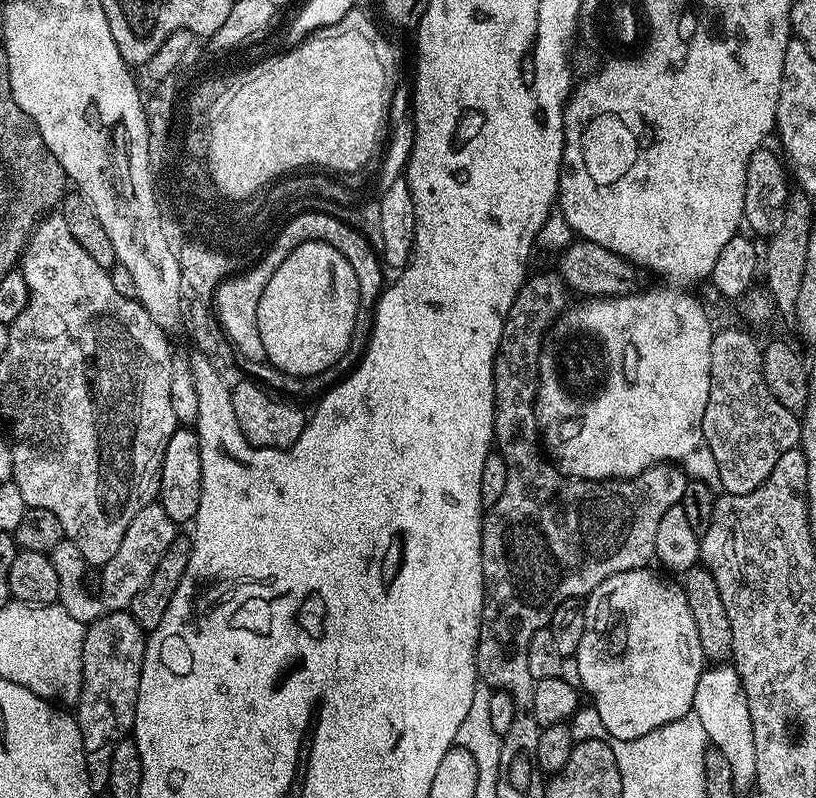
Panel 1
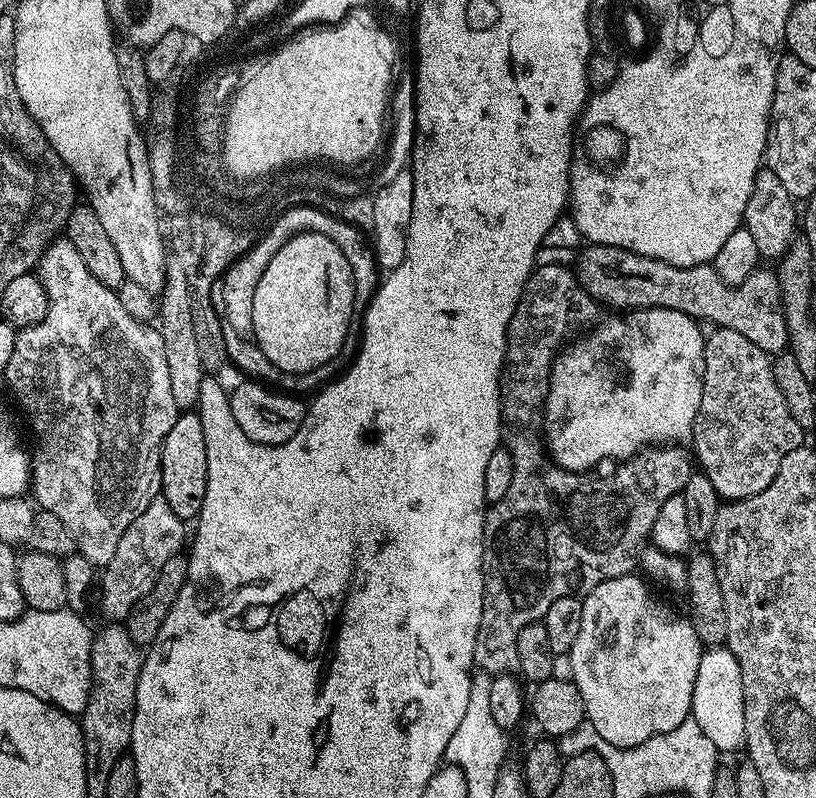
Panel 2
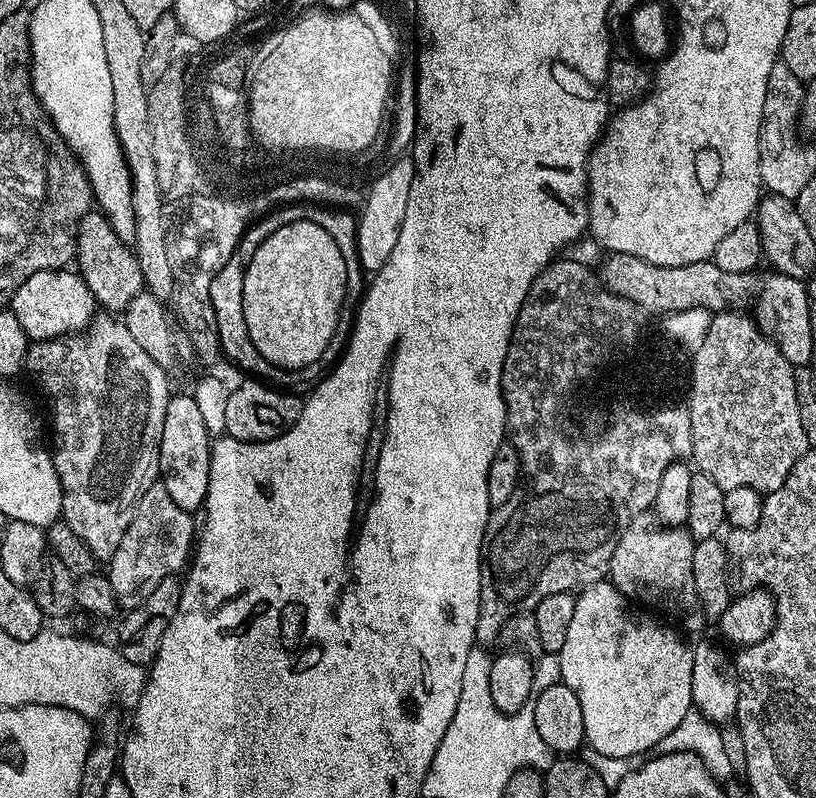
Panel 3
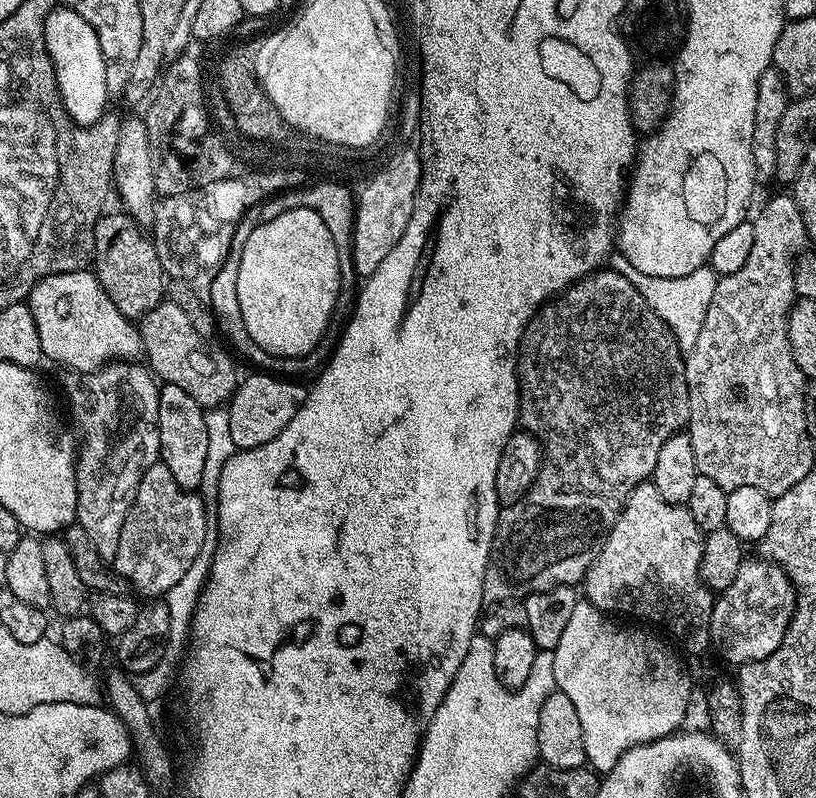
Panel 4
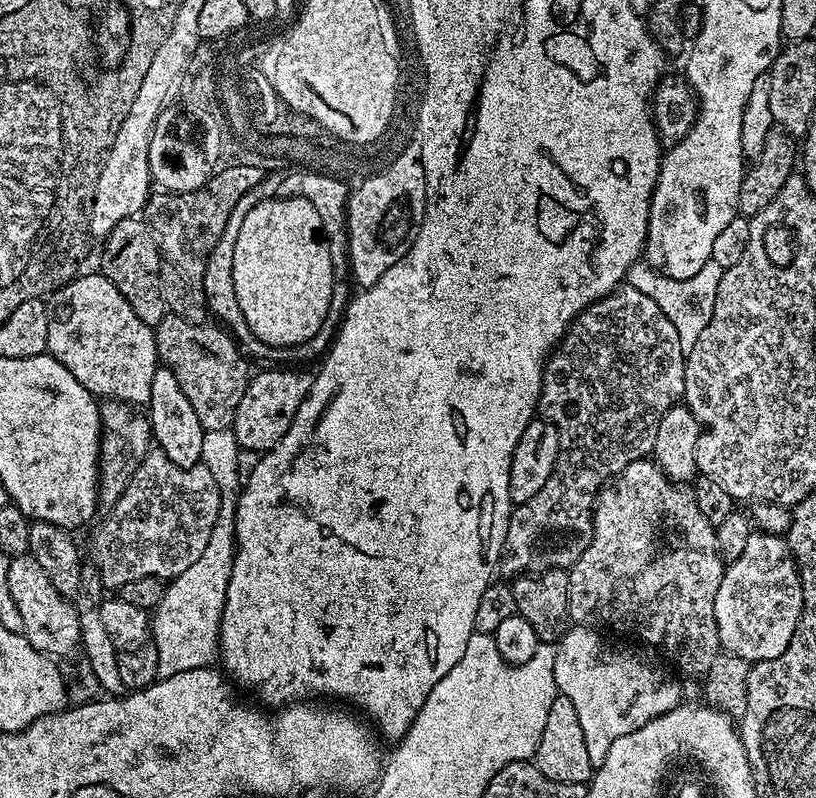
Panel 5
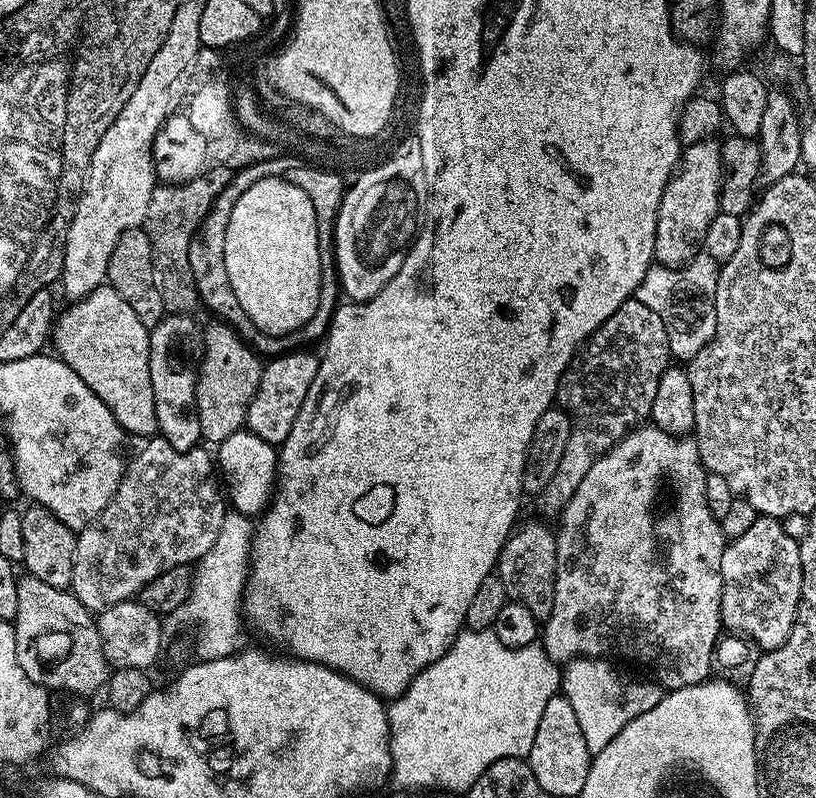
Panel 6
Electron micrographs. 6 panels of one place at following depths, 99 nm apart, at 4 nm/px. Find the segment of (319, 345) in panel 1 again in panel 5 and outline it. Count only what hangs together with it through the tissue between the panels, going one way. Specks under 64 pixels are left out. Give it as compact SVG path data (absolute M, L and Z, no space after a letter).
M306 198L263 200L244 215L238 242L234 242L234 289L238 307L254 332L254 338L275 348L295 349L306 342L306 338L314 338L316 329L326 318L326 310L330 310L330 294L335 281L330 250L324 241L322 218L318 218L318 210L314 210Z

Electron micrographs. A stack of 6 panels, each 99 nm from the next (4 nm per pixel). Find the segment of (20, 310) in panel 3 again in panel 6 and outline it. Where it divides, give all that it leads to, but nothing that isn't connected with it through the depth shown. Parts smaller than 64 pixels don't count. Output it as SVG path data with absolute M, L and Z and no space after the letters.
M101 286L94 289L89 296L69 303L69 308L59 313L54 321L54 344L56 340L55 355L59 359L66 362L66 366L70 366L70 370L74 370L74 374L78 374L78 378L82 378L82 382L86 382L86 386L90 386L90 390L94 390L94 394L98 394L98 398L102 398L102 402L106 402L106 406L114 414L114 418L119 422L121 428L129 437L144 436L143 438L151 438L158 432L158 414L154 410L154 386L150 382L150 338L148 337L150 329L139 320L138 314L134 314L134 310L126 302L126 298L122 298L122 294L118 294L118 290L114 290L110 286Z

